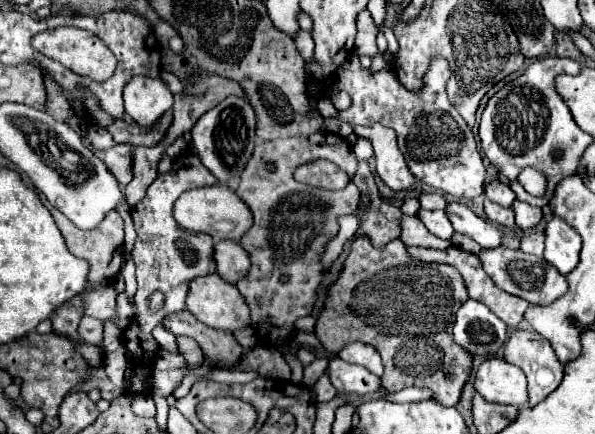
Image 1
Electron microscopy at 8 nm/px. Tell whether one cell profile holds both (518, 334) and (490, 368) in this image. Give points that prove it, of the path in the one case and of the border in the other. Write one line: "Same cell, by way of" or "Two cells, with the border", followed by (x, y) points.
Two cells, with the border (501, 355), (501, 357), (507, 363), (510, 363), (511, 365), (516, 365), (525, 374), (528, 383), (528, 406)

